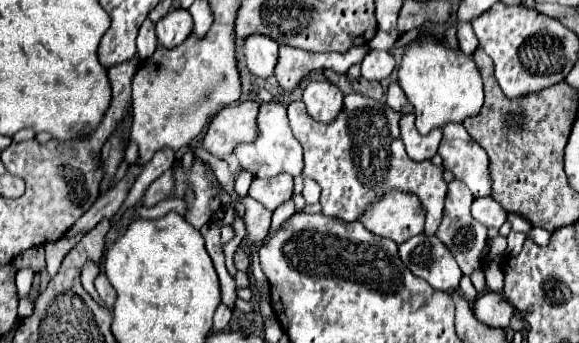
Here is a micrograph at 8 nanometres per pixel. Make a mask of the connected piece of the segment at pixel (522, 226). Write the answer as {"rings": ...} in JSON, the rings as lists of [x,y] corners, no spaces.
{"rings":[[[508,213],[507,220],[510,222],[512,230],[522,232],[525,235],[528,234],[532,227],[528,220],[514,213]]]}

